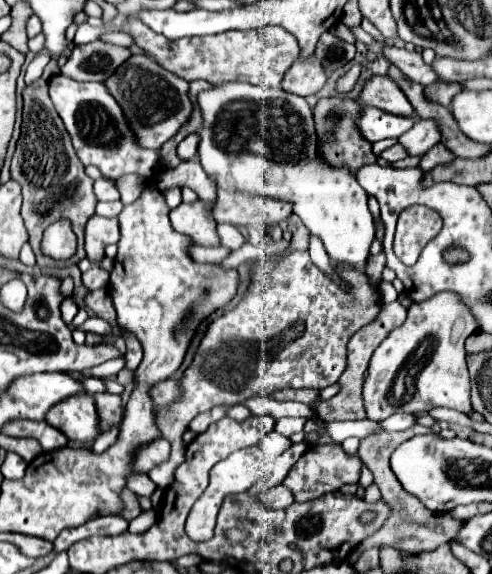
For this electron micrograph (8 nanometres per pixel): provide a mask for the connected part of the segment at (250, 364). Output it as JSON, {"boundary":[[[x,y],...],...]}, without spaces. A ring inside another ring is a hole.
{"boundary":[[[291,250],[281,258],[267,258],[253,264],[251,268],[253,280],[241,302],[235,308],[223,312],[223,316],[215,318],[207,326],[207,332],[197,346],[193,362],[183,372],[183,378],[179,380],[181,398],[177,398],[177,402],[171,402],[167,408],[155,408],[161,438],[169,440],[171,444],[169,459],[153,470],[149,470],[149,478],[159,488],[167,488],[173,482],[173,472],[185,458],[185,444],[181,440],[181,434],[187,430],[189,422],[199,412],[205,412],[217,404],[233,406],[251,396],[271,394],[283,388],[323,390],[325,386],[331,386],[339,380],[339,376],[347,368],[347,342],[359,328],[371,324],[373,318],[377,318],[377,314],[381,312],[381,294],[371,284],[369,276],[363,270],[343,262],[331,262],[331,266],[343,282],[351,284],[349,292],[341,290],[331,276],[319,270],[311,262],[309,252]]]}

